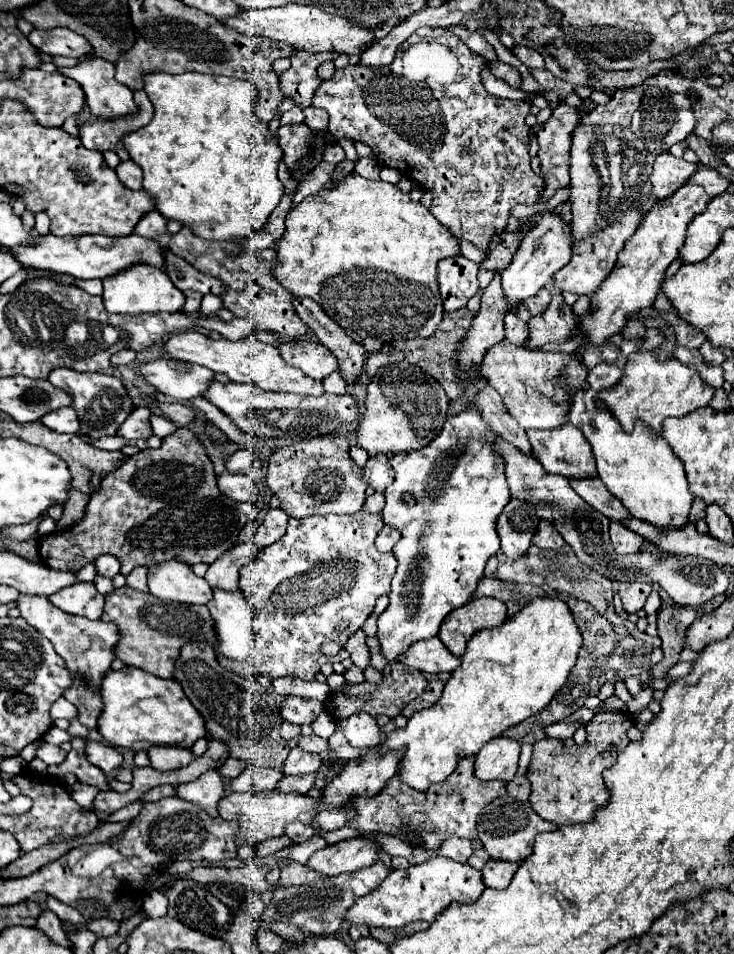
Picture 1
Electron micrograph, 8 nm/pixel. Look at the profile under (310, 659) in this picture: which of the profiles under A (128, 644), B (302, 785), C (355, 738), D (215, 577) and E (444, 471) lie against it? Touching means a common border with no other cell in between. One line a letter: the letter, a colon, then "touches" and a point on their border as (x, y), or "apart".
A: touches (255, 666)
B: apart
C: apart
D: touches (244, 566)
E: touches (394, 572)

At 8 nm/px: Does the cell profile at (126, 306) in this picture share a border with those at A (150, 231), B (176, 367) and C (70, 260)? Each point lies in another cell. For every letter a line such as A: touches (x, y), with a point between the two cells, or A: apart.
A: apart
B: apart
C: touches (134, 264)

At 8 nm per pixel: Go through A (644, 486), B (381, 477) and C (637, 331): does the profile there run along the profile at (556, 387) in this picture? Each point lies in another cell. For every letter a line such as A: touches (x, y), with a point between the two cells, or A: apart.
A: touches (576, 392)
B: apart
C: apart

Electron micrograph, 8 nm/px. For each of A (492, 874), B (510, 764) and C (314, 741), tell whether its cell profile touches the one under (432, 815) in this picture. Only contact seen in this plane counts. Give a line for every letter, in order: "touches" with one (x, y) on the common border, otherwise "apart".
A: apart
B: touches (484, 780)
C: apart

